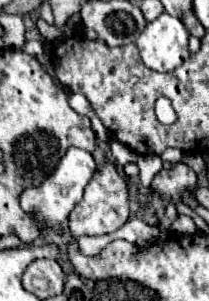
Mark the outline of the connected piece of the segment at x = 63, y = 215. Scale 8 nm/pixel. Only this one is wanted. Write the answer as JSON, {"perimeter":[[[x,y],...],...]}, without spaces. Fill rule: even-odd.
{"perimeter":[[[70,148],[64,154],[64,158],[60,160],[60,164],[56,166],[56,172],[50,174],[42,182],[40,188],[30,188],[30,190],[22,192],[22,196],[20,196],[22,208],[26,212],[32,212],[44,226],[56,226],[62,220],[66,220],[68,214],[72,212],[74,204],[82,200],[84,188],[92,180],[94,172],[96,172],[96,162],[94,162],[92,154],[86,152],[86,150],[80,150],[80,148]]]}

